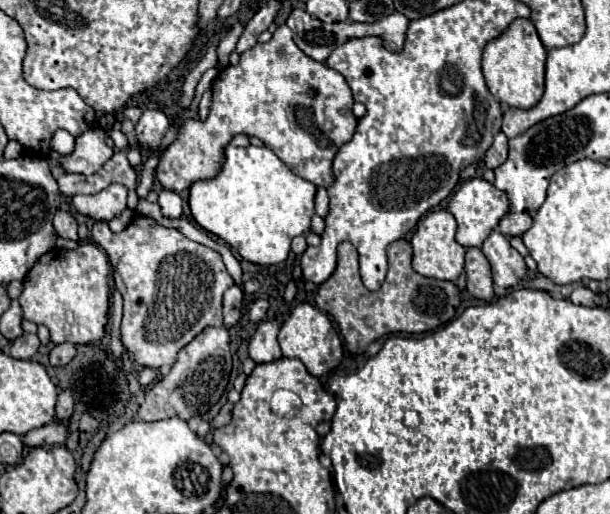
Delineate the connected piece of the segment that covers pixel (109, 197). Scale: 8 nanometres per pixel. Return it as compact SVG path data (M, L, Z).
M112 183L108 189L96 195L74 195L72 203L82 215L94 217L98 221L110 221L126 209L126 195L126 187Z

